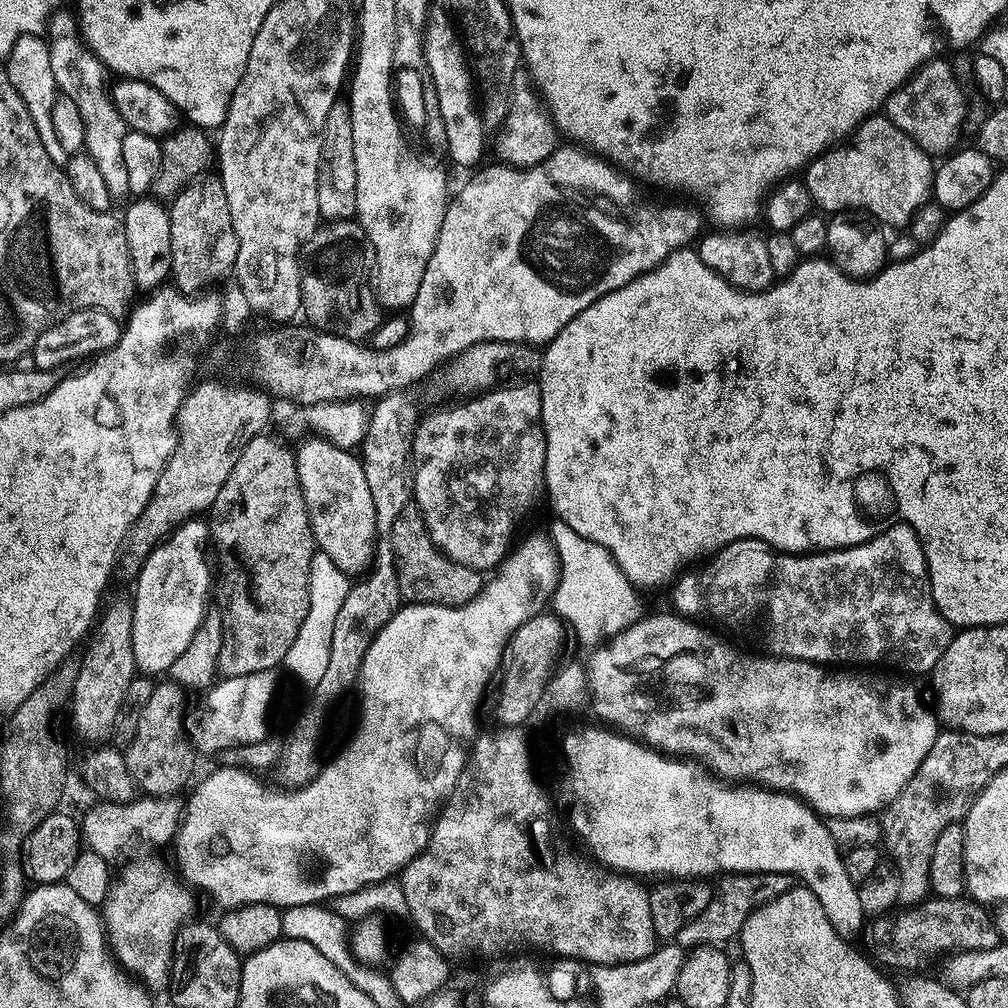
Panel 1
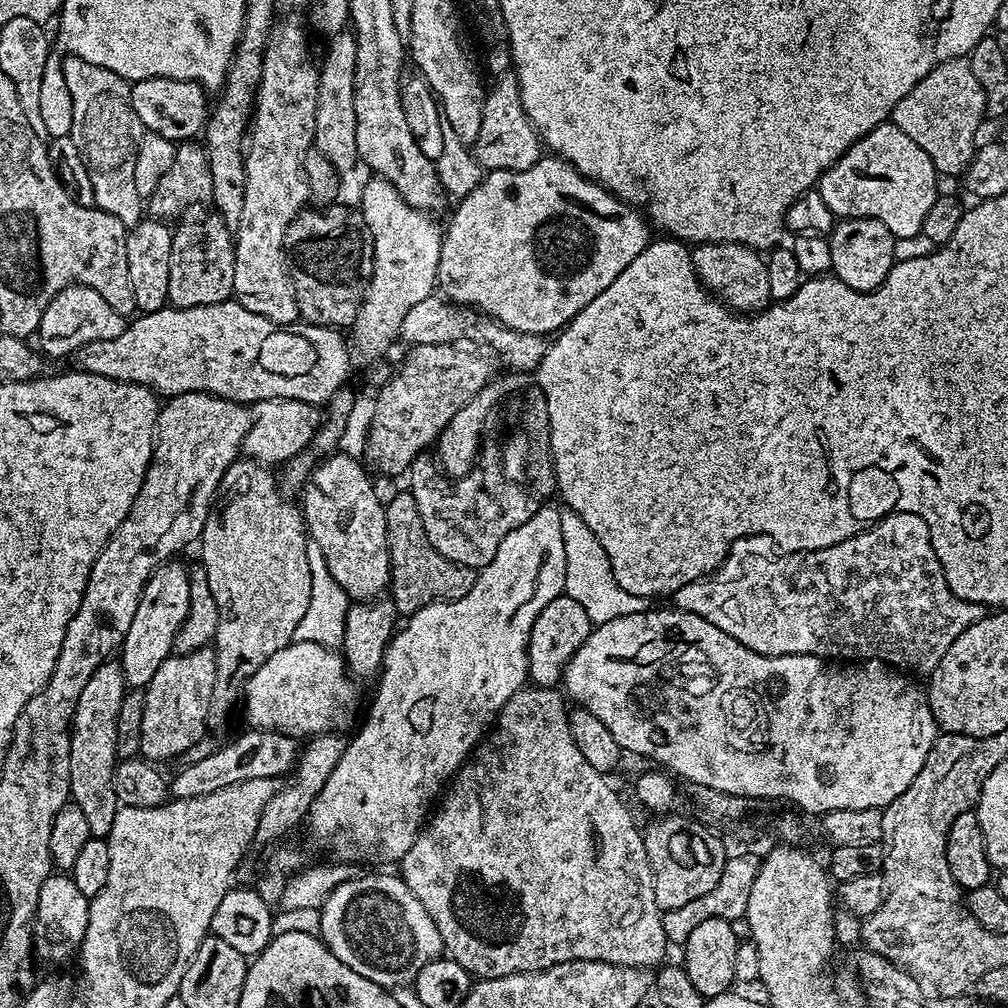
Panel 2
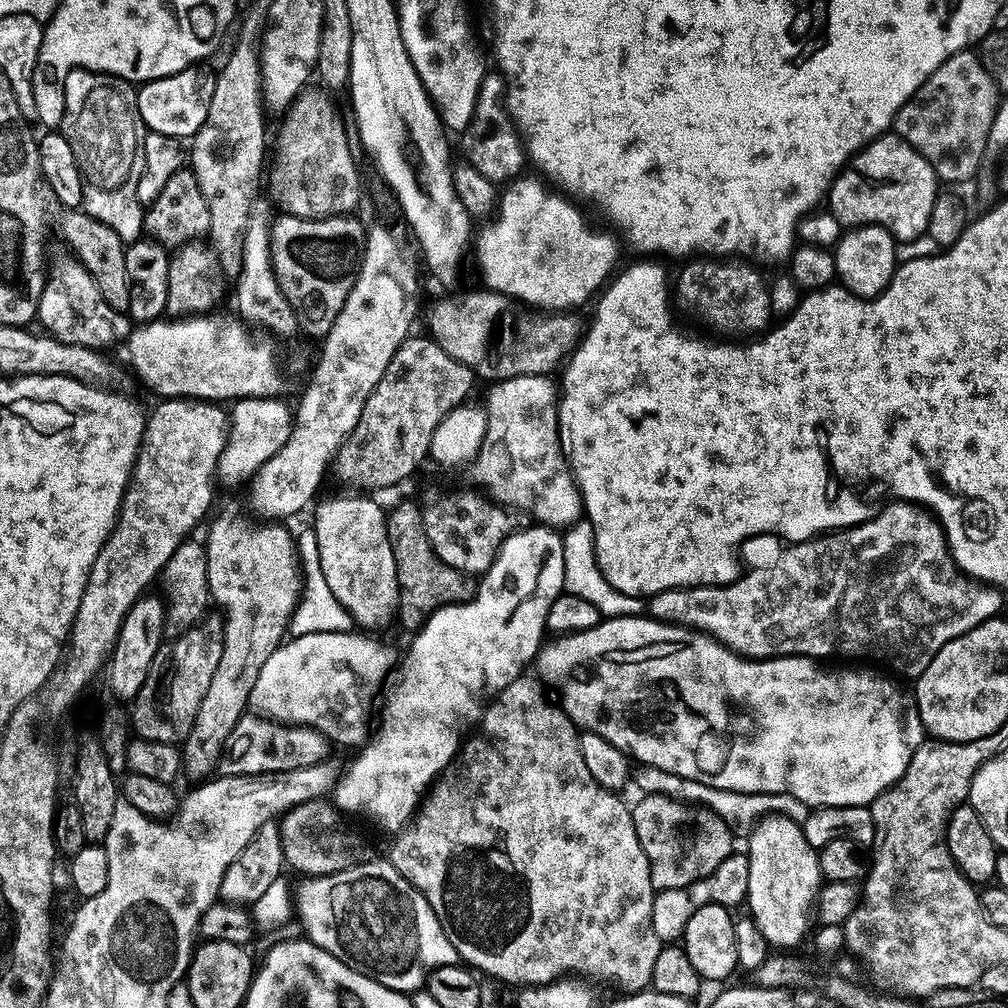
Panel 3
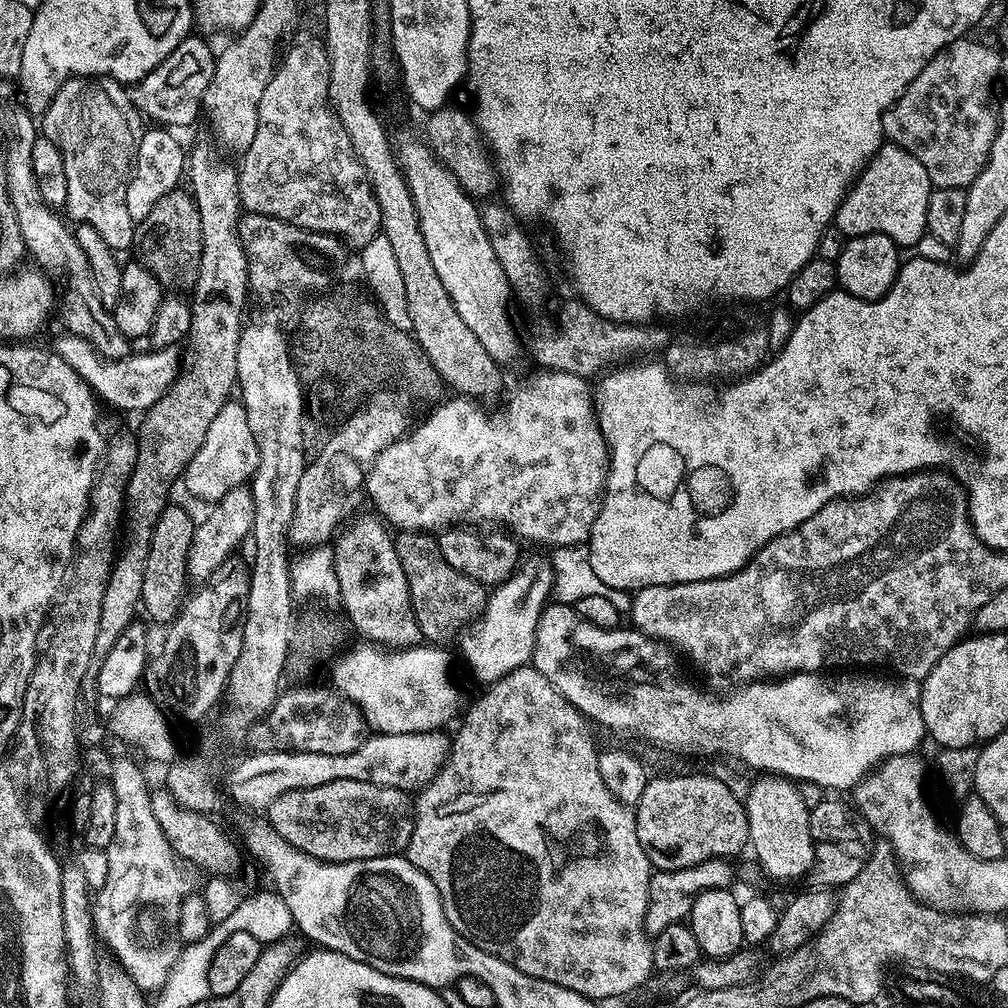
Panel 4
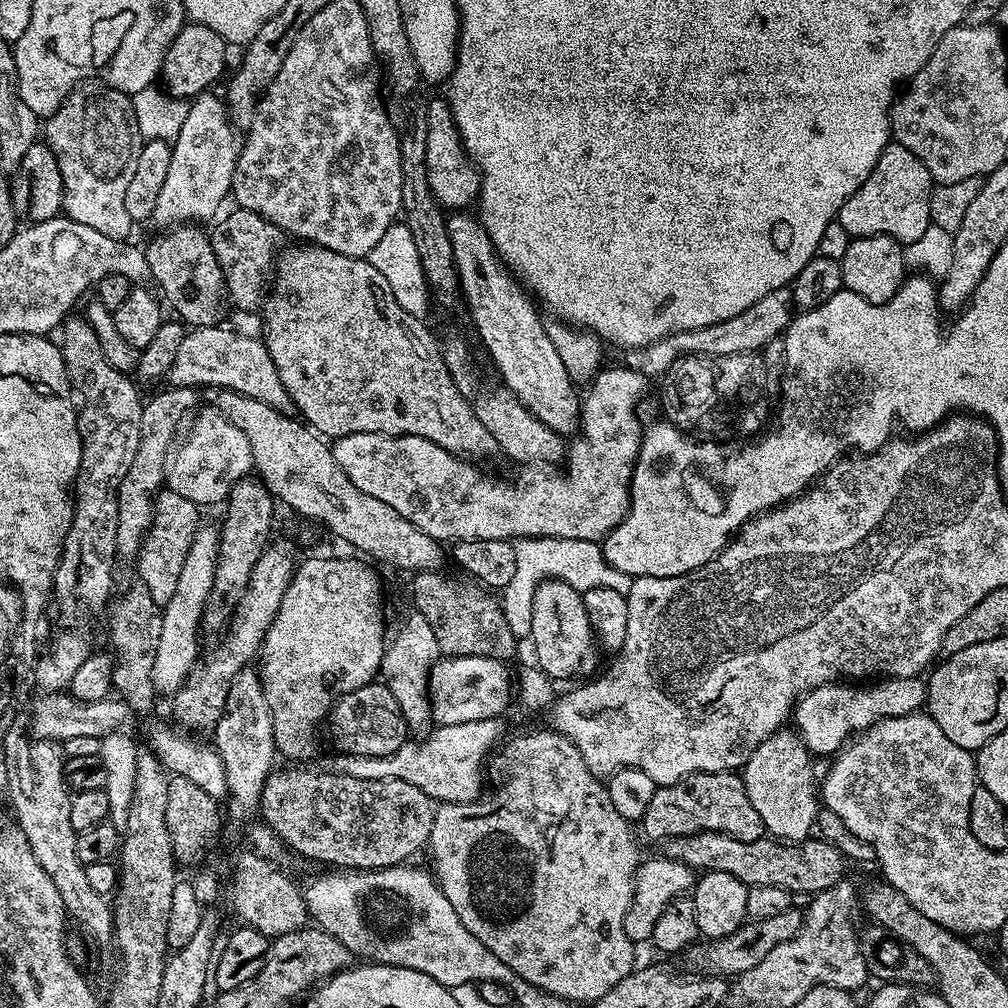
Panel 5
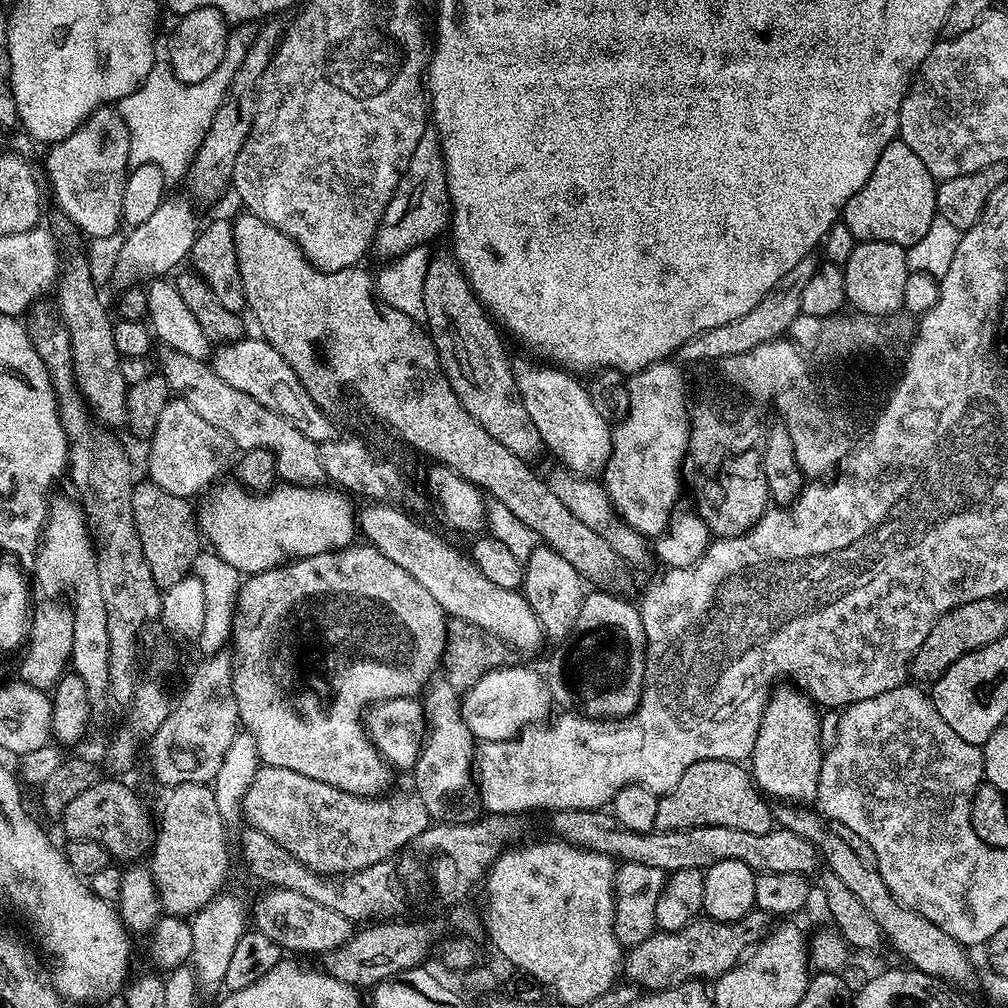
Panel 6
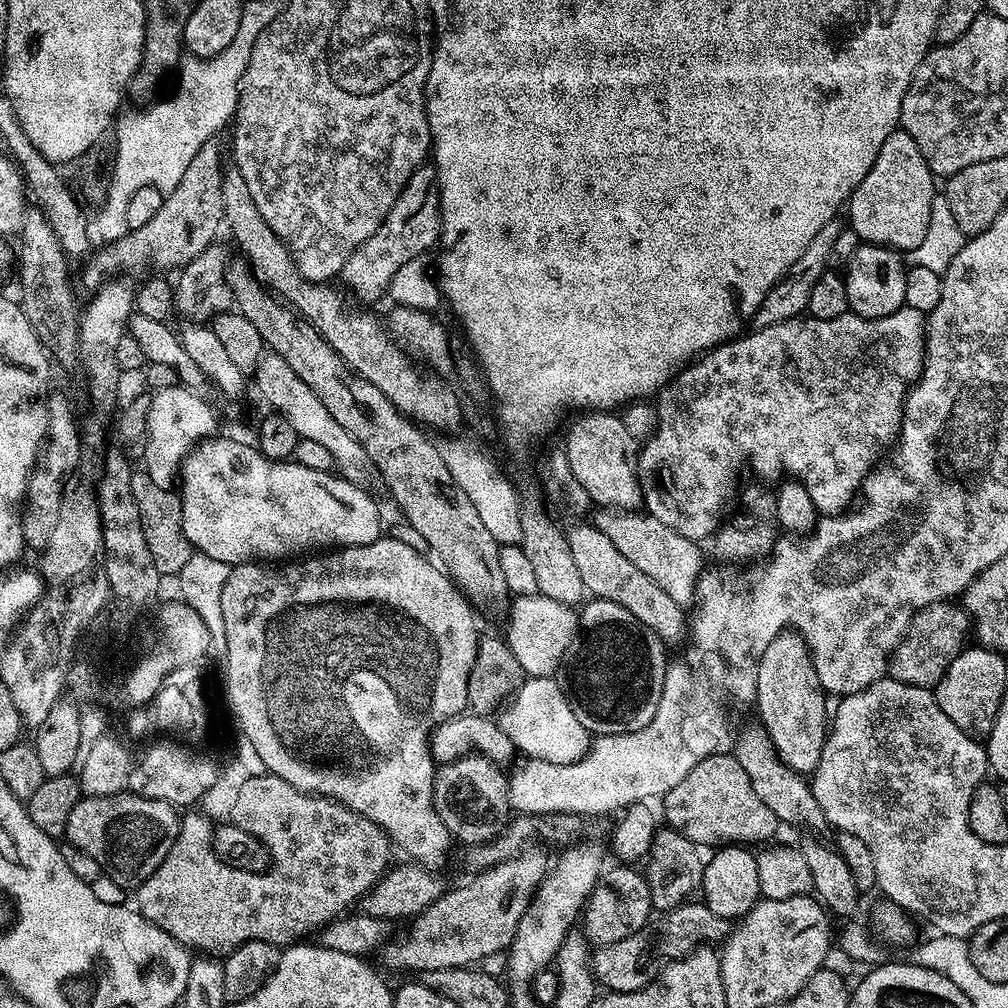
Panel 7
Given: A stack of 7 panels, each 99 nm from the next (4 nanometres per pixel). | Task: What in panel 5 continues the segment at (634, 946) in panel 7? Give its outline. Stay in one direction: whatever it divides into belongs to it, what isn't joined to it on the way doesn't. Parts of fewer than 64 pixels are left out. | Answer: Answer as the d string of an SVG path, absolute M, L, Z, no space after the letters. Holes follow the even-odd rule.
M793 906L782 912L782 914L771 915L770 918L761 920L749 919L734 934L726 938L708 940L707 942L697 942L687 949L686 957L693 964L697 973L705 976L723 976L725 978L735 978L742 975L746 970L754 970L774 946L782 946L782 942L790 942L794 938L800 927L804 924L804 912L799 907Z

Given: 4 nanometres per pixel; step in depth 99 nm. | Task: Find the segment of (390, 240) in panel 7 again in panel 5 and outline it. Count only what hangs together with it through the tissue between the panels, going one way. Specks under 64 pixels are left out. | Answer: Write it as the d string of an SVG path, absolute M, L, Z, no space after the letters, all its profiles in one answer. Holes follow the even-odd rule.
M440 98L440 100L428 100L426 104L426 160L424 162L426 166L426 178L428 179L428 185L432 191L432 196L436 199L436 203L440 205L441 209L444 210L464 210L469 206L467 204L475 205L477 203L478 197L480 195L480 169L473 164L470 157L468 157L468 152L464 148L464 143L460 141L460 135L458 134L458 126L454 122L454 114L450 110L447 99Z

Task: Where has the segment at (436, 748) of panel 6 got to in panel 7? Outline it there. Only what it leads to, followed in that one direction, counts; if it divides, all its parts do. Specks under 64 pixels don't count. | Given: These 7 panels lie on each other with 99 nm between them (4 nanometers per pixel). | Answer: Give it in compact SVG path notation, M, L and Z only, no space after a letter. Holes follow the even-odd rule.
M479 754L463 755L437 767L432 795L435 812L459 843L462 841L466 846L484 844L500 835L507 825L512 807L507 775L501 772L498 764Z

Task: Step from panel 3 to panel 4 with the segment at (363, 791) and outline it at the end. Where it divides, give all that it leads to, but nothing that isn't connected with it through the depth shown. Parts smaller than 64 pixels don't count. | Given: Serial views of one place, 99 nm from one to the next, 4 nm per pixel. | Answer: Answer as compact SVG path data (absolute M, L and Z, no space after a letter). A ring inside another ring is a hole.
M525 555L518 570L513 572L506 582L502 582L499 586L491 589L488 605L484 607L484 611L480 613L472 626L474 627L472 633L460 642L460 652L464 655L469 670L481 680L481 685L493 684L495 680L500 680L506 674L510 674L510 670L523 668L531 661L536 631L538 630L538 618L542 614L544 605L549 603L553 583L551 559L547 555Z

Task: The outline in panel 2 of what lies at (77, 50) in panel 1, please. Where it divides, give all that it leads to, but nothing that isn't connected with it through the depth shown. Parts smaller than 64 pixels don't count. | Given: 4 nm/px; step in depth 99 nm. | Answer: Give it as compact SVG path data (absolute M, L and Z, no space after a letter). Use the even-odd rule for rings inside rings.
M65 55L62 63L66 90L70 90L72 103L71 137L74 146L78 146L78 154L82 154L86 162L86 170L90 170L90 186L94 186L96 207L106 214L114 214L118 222L131 230L146 212L145 201L134 187L136 144L146 129L138 114L134 114L129 81L77 56Z

